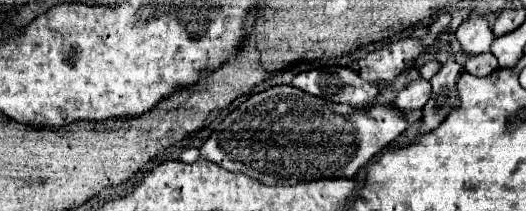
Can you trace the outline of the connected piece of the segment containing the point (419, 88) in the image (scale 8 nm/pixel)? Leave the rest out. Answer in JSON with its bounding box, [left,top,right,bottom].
[394,80,432,112]

